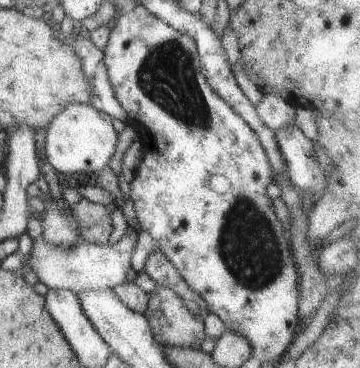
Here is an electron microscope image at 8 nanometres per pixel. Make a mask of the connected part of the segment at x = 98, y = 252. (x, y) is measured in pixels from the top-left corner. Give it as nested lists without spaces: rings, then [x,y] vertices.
[[[130,226],[120,241],[116,243],[106,242],[104,245],[94,245],[94,243],[81,242],[74,249],[60,249],[46,241],[46,237],[33,239],[32,249],[28,255],[20,254],[22,270],[24,267],[30,268],[36,274],[38,283],[46,285],[48,288],[58,288],[80,293],[88,290],[112,289],[114,285],[126,283],[126,275],[130,268],[130,253],[134,251],[138,243],[139,232]]]

